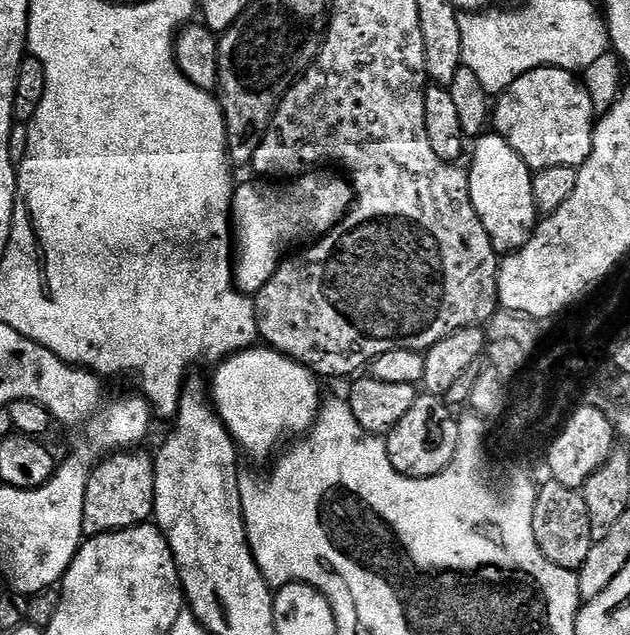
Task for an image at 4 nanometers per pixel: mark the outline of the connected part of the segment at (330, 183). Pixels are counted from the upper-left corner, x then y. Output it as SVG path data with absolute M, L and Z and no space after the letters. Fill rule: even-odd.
M313 169L302 174L294 187L280 191L277 187L260 187L257 183L245 183L236 188L233 197L232 222L235 224L235 282L238 291L253 297L275 277L275 269L279 269L282 259L294 250L293 243L301 243L304 239L316 240L332 229L353 205L353 188L340 174L328 175L328 170Z

